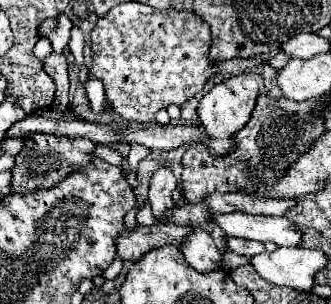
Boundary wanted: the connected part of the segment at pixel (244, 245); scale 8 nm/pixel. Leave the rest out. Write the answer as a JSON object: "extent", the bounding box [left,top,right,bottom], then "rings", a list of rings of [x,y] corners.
{"extent":[227,238,265,256],"rings":[[[229,238],[227,246],[237,252],[237,254],[245,254],[245,256],[257,256],[265,250],[265,246],[261,242],[255,240],[247,240],[247,238]]]}

